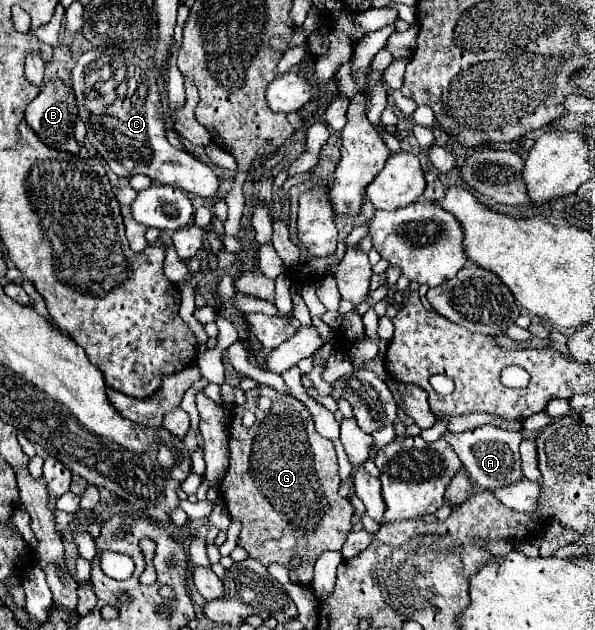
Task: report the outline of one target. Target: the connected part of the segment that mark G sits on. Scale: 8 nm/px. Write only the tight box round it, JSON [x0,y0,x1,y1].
[220,385,354,585]

